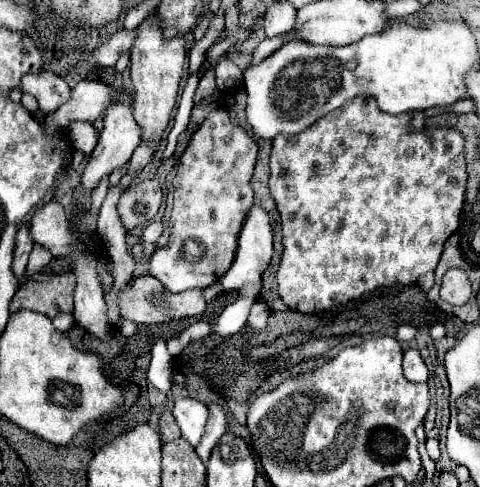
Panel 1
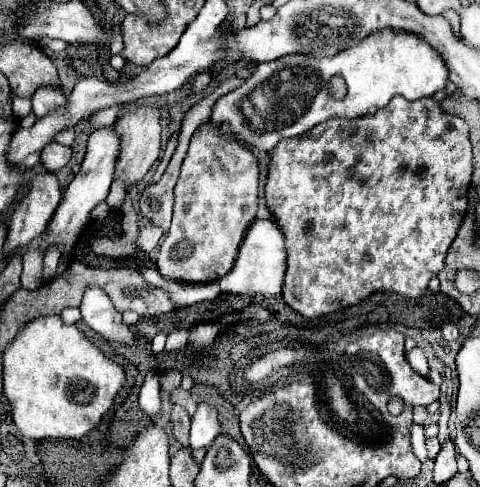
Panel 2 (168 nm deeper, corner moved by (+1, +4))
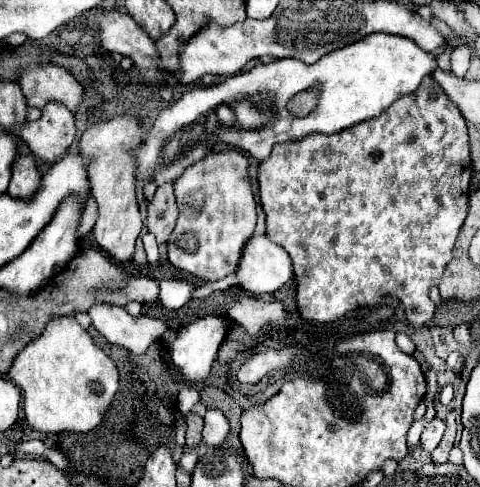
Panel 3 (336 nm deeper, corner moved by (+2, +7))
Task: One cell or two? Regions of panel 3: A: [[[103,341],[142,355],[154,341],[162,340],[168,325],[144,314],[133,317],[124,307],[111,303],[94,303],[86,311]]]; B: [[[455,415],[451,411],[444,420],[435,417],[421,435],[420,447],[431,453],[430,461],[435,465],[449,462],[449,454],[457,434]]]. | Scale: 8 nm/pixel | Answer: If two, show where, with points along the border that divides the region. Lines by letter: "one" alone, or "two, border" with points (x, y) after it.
A: one
B: two, border (444, 420), (444, 432), (436, 447), (430, 452)

